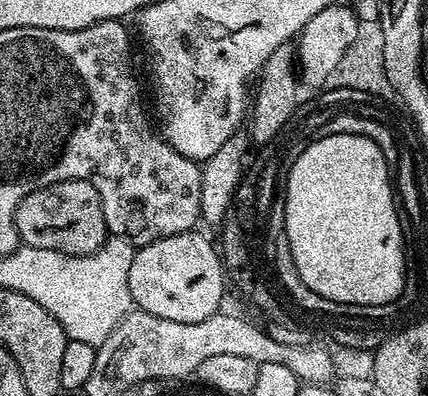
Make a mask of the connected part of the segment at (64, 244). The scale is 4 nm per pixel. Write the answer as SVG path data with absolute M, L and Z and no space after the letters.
M87 179L58 181L27 195L16 210L16 228L23 246L54 249L63 255L89 255L109 238L100 194Z

